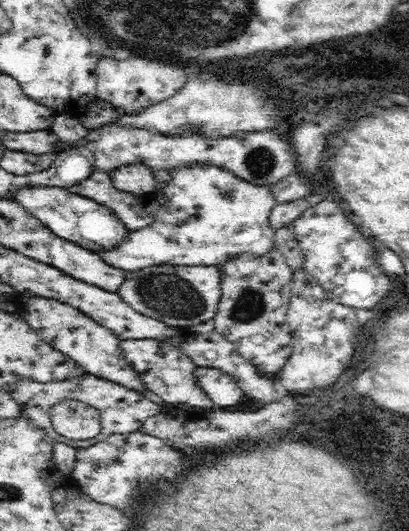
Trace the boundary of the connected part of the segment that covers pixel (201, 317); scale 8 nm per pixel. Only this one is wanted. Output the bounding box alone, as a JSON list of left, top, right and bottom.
[117,266,222,330]

